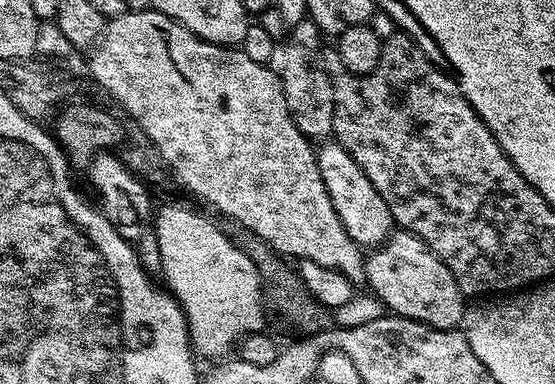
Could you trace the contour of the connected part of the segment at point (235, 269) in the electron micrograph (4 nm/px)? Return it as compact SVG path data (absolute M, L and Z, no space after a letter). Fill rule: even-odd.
M188 207L159 208L154 215L154 230L158 249L162 249L163 282L184 310L188 338L197 356L227 356L244 336L265 326L255 262L249 259L248 263L206 216Z

